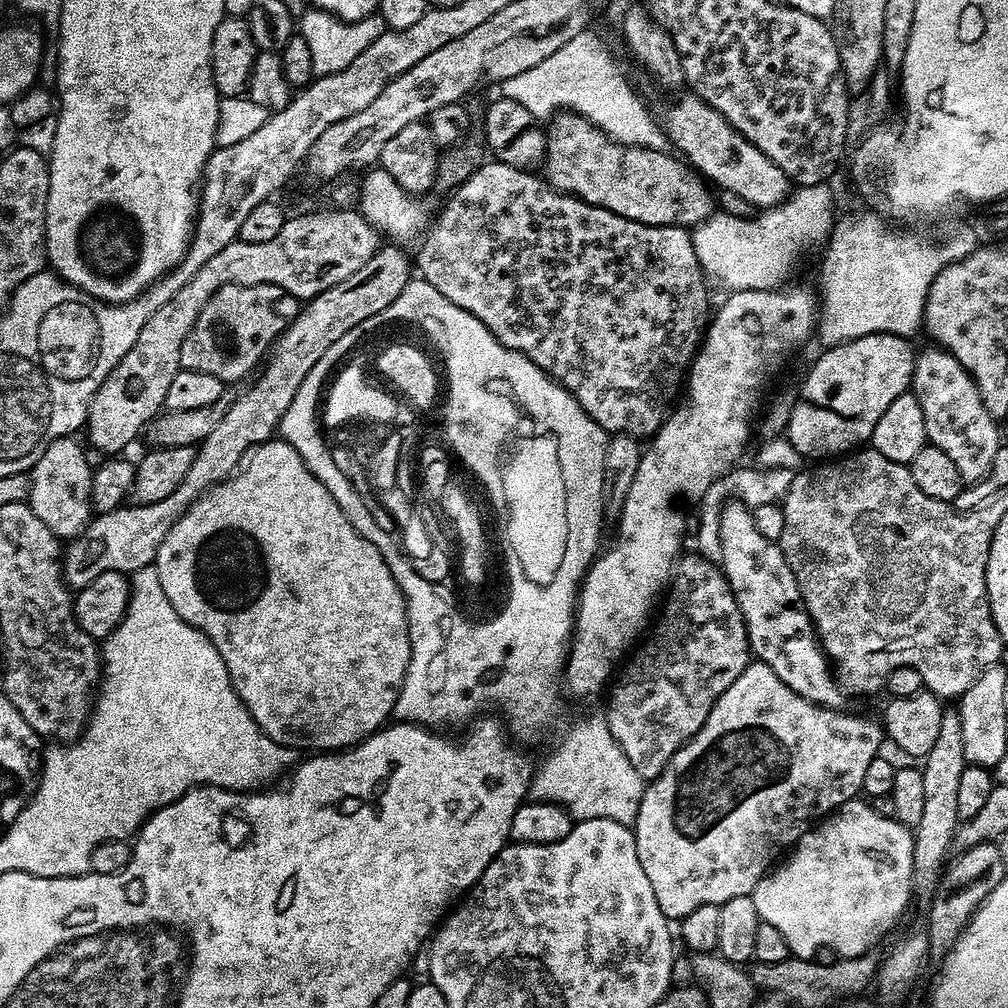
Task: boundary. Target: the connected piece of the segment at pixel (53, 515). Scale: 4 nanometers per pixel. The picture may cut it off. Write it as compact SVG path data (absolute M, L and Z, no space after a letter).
M72 436L58 438L46 446L42 458L38 458L36 465L30 469L26 502L34 514L38 514L38 518L50 526L52 533L61 538L79 536L94 515L90 499L94 464L88 461L84 453L85 445L81 444Z

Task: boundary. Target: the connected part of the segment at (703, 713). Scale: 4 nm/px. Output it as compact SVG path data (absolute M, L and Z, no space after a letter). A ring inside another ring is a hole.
M699 554L691 555L681 555L677 560L662 607L650 631L639 641L638 647L619 669L611 685L612 693L611 688L607 693L606 719L610 734L614 734L614 742L622 746L622 754L626 754L630 766L638 770L645 782L658 778L658 774L666 770L670 758L678 754L680 747L694 738L698 730L702 730L706 718L710 718L714 702L718 702L718 698L722 698L722 694L726 694L726 690L734 686L738 674L742 674L742 670L746 670L750 663L748 631L728 579L713 561Z

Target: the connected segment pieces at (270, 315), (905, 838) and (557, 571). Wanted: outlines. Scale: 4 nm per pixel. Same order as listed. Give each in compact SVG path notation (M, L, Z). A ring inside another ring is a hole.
M273 284L222 286L202 306L198 322L186 334L186 342L182 342L181 369L214 374L214 378L225 382L240 380L247 372L255 373L286 327L284 303L289 300L288 293Z
M863 799L848 800L800 836L778 866L754 886L752 901L761 921L777 928L782 938L786 938L788 951L795 959L819 957L823 948L836 952L832 954L840 958L871 953L872 947L895 926L908 900L913 899L915 845L913 829L895 819L882 818L872 809L871 803Z
M419 278L409 279L407 286L402 290L402 294L398 294L398 298L394 298L394 302L390 306L386 306L386 310L381 310L379 314L374 314L374 318L366 318L366 322L358 322L358 326L354 326L354 331L355 339L352 340L352 344L348 344L348 348L344 348L344 352L337 352L336 360L332 360L332 364L328 364L328 368L324 368L324 380L320 380L320 388L316 388L316 404L312 404L312 424L316 424L316 436L320 436L320 440L317 444L322 444L322 442L352 442L352 444L358 446L358 452L350 452L350 454L362 454L364 460L366 460L368 466L370 466L368 472L356 476L356 478L360 478L360 480L350 480L346 486L340 486L340 488L336 490L336 493L334 493L334 498L339 500L342 510L346 514L346 518L349 522L351 522L359 532L363 532L364 537L366 537L379 552L381 552L381 550L394 550L394 548L436 548L436 542L438 542L442 548L446 548L446 550L444 550L444 562L446 562L446 566L444 566L444 576L442 576L440 580L396 580L404 595L404 601L408 603L410 666L406 670L400 691L396 693L395 715L402 718L405 724L423 724L433 730L444 730L447 729L447 724L465 723L464 725L467 725L473 718L479 717L489 710L496 710L492 708L500 708L501 713L499 712L499 715L503 717L507 727L511 729L513 733L532 732L535 728L542 727L543 724L555 714L556 707L560 704L560 688L562 692L560 679L562 676L562 669L565 667L568 659L572 629L576 622L576 602L580 595L580 584L584 581L584 575L588 572L588 567L591 566L592 561L596 559L598 549L601 547L600 523L605 523L606 520L604 514L604 463L606 462L606 454L608 453L609 433L605 432L602 426L598 426L598 422L594 422L594 418L590 418L590 414L586 414L586 410L582 408L580 403L577 402L562 385L557 384L547 372L542 371L534 362L530 362L530 358L526 358L521 352L515 352L506 346L502 346L502 342L498 342L498 338L494 338L494 334L490 334L490 330L486 330L486 326L481 320L474 318L474 314L470 314L466 310L454 306L454 302L450 302L450 298L442 298L442 294L438 294L438 290L434 290L434 286L430 286L430 282L426 282ZM424 328L428 328L428 332L432 332L432 336L436 336L436 340L440 340L440 344L444 344L444 352L448 352L448 368L452 368L452 404L448 404L448 436L452 436L452 444L456 444L456 448L450 446L450 442L448 442L446 436L442 434L438 422L436 422L436 420L432 418L432 414L426 410L426 408L430 406L430 402L434 400L434 396L436 396L436 392L434 392L436 374L432 372L432 366L430 366L432 356L430 356L428 352L424 352ZM438 588L440 588L442 592L448 592L448 594L452 596L452 600L464 610L464 622L470 622L470 624L456 624L456 616L448 616L448 608L440 608L440 592L436 592Z

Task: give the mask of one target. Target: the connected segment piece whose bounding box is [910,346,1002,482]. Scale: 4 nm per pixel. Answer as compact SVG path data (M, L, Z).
M928 346L916 357L910 391L918 398L918 406L922 406L928 443L943 450L954 461L958 474L962 474L965 482L981 480L990 470L994 454L998 454L1002 437L996 429L997 421L986 410L978 394L972 375L960 365L958 358L943 348Z

